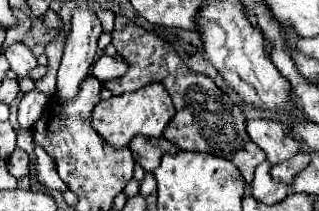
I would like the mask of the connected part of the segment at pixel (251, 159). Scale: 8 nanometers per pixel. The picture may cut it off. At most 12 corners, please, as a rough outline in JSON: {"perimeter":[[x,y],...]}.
{"perimeter":[[116,16],[128,62],[112,94],[164,84],[164,138],[234,162],[250,186],[266,154],[248,118],[212,78],[188,70],[166,40]]}

